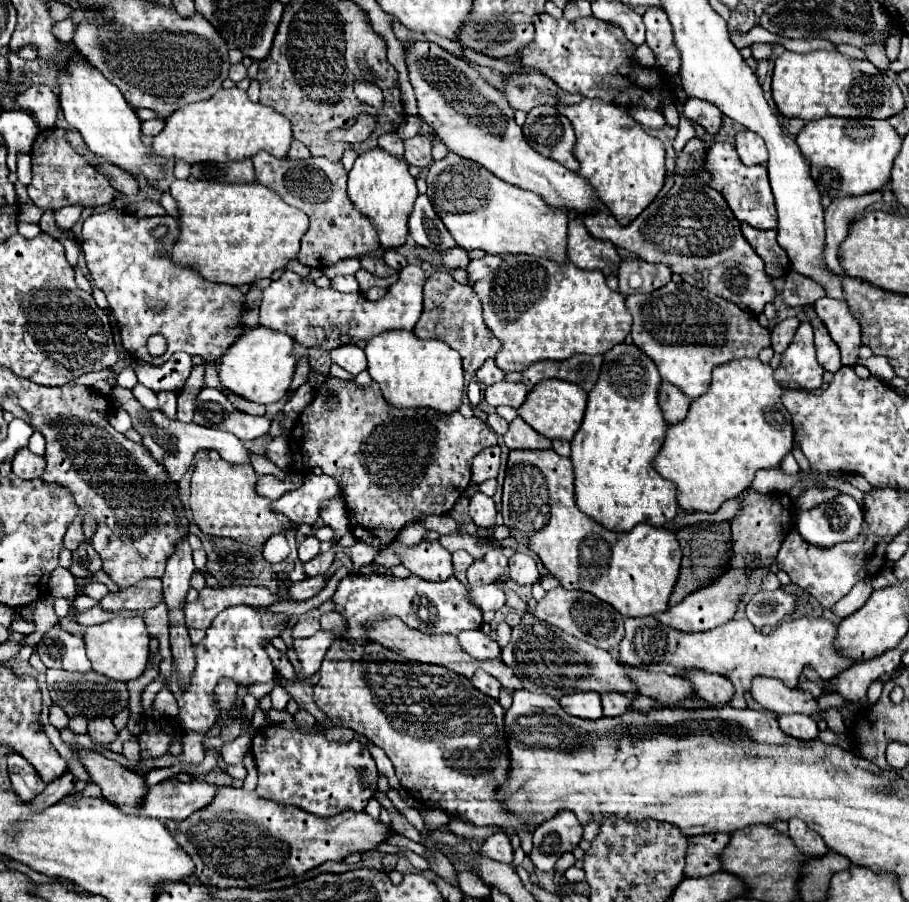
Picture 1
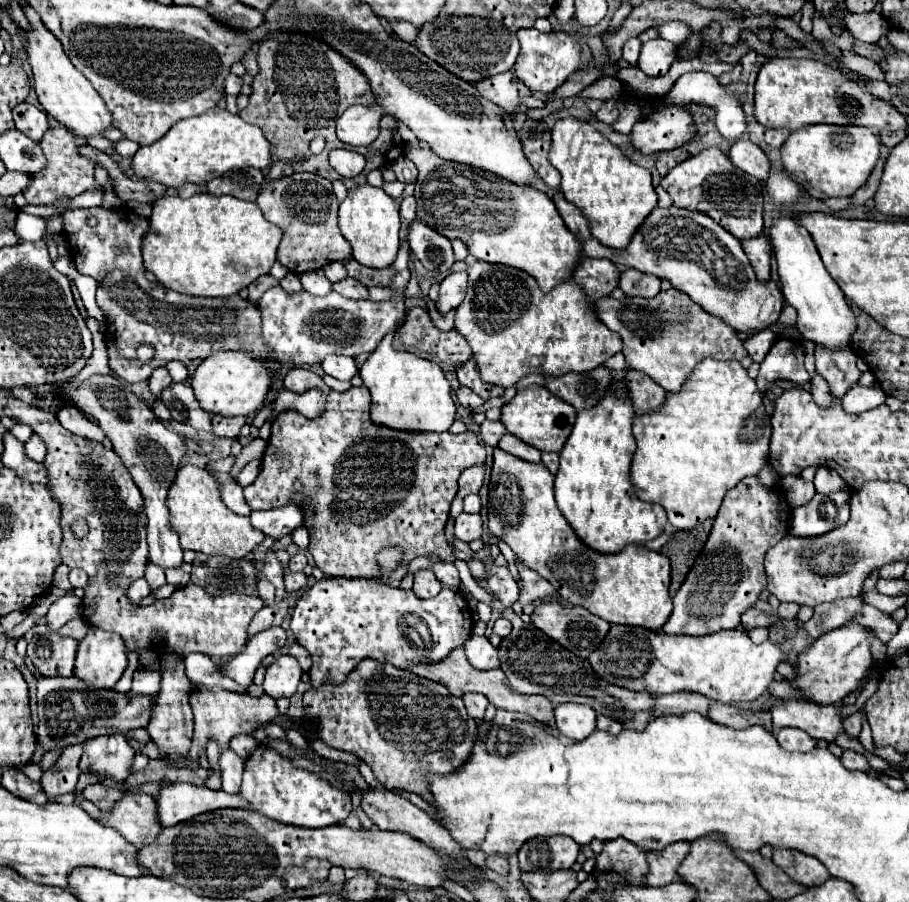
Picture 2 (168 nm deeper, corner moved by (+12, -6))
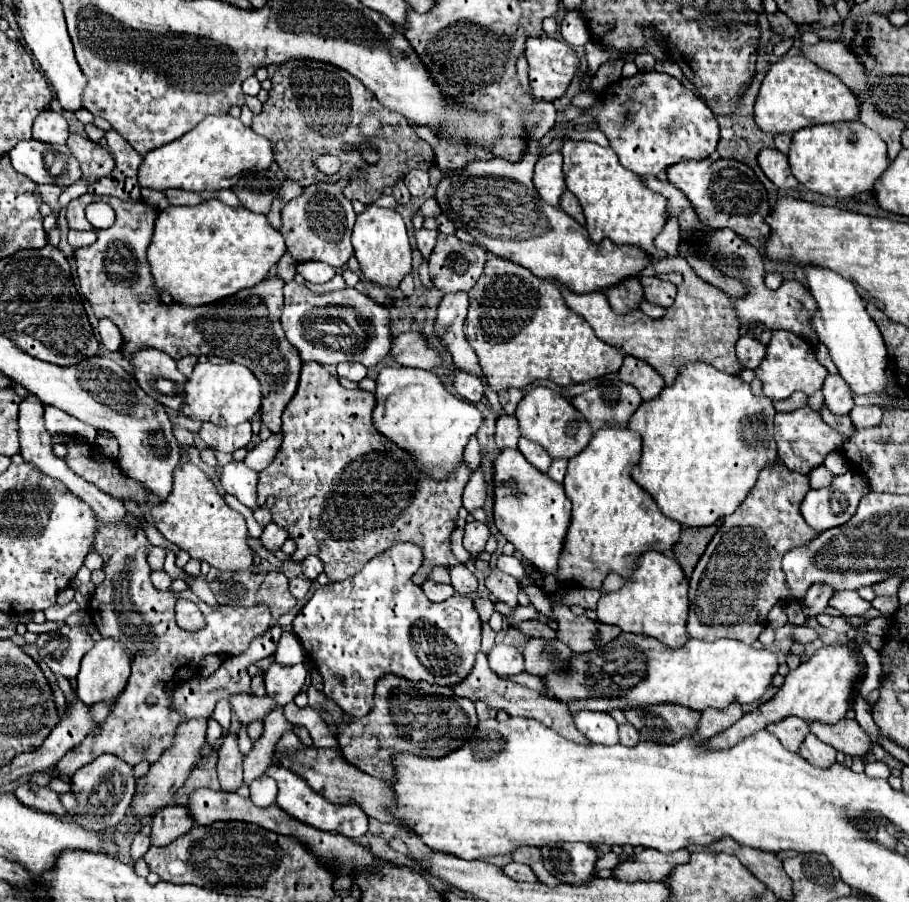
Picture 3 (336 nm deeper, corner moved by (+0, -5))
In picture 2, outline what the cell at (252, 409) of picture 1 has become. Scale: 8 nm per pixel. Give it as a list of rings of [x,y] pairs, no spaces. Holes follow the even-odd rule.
[[[216,414],[216,416],[212,416],[212,422],[214,422],[212,432],[214,432],[216,436],[238,438],[238,432],[240,432],[240,428],[246,424],[246,418],[244,418],[244,416],[226,418],[226,416],[222,416],[222,414]]]

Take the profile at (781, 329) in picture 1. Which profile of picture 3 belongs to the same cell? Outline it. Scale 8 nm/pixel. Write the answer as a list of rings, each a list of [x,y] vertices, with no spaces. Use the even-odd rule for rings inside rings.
[[[750,335],[740,337],[736,343],[736,355],[738,355],[742,369],[756,369],[760,361],[764,359],[764,353],[766,353],[766,347]]]

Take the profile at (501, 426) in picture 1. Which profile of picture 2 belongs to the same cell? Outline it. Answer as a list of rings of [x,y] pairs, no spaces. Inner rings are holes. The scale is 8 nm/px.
[[[484,420],[480,424],[480,436],[484,440],[484,444],[488,446],[496,446],[498,440],[506,434],[506,426],[502,422],[492,422],[492,420]]]

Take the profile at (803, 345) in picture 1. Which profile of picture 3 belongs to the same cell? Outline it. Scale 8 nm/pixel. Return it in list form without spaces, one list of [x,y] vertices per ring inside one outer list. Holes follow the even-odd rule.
[[[772,331],[772,339],[768,343],[766,357],[756,367],[756,377],[762,381],[764,395],[772,401],[778,401],[778,399],[790,397],[794,391],[802,391],[810,397],[818,389],[822,389],[824,379],[828,377],[828,371],[824,365],[816,361],[814,347],[808,341],[792,333],[786,333],[786,331]]]

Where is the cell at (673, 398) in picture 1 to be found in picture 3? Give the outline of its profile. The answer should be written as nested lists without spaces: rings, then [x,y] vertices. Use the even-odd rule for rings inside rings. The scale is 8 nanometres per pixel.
[[[630,355],[624,357],[624,365],[620,367],[618,375],[624,383],[634,385],[644,401],[654,399],[664,387],[664,379],[656,373],[656,369],[652,369],[646,361],[640,361]]]

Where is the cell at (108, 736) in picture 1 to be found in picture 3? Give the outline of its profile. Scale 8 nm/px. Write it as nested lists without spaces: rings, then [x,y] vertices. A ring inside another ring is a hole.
[[[100,755],[96,761],[88,763],[86,767],[78,769],[72,775],[70,787],[72,787],[72,793],[78,799],[78,805],[72,811],[72,815],[76,817],[76,823],[84,829],[102,833],[102,831],[114,829],[126,817],[126,811],[128,811],[128,807],[132,803],[132,797],[136,793],[134,791],[136,789],[136,779],[132,777],[132,767],[124,761],[120,761],[120,757]]]

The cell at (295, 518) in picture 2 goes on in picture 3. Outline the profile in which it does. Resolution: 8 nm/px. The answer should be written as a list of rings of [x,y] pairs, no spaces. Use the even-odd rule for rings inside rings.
[[[270,523],[260,535],[260,541],[268,551],[278,551],[286,539],[288,539],[288,533],[284,533],[284,529],[280,529],[276,523]]]

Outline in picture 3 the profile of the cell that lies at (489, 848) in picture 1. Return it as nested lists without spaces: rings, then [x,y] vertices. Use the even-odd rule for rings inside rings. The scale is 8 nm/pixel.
[[[508,863],[504,867],[504,873],[516,881],[530,881],[530,883],[536,883],[538,877],[536,873],[528,867],[528,865],[520,865],[520,863]]]

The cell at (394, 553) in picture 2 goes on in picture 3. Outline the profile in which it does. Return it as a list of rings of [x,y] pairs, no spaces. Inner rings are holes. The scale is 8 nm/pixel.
[[[394,545],[364,565],[360,573],[346,581],[320,587],[302,607],[292,623],[304,655],[324,677],[324,695],[340,705],[352,717],[364,717],[374,707],[374,687],[384,675],[396,675],[408,681],[428,681],[430,685],[454,687],[468,677],[474,667],[482,641],[482,623],[466,595],[452,595],[444,603],[432,603],[424,591],[412,583],[412,575],[422,565],[422,553],[416,545]]]

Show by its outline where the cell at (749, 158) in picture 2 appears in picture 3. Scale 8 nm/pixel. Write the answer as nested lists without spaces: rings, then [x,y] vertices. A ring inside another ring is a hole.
[[[764,149],[758,155],[758,163],[764,171],[764,175],[782,189],[794,189],[798,187],[796,177],[790,173],[790,165],[788,165],[788,157],[776,149]]]

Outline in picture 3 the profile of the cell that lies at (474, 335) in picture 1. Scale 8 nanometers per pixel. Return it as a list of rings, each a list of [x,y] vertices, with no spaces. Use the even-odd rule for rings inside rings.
[[[408,331],[400,333],[392,339],[392,349],[390,355],[394,361],[402,367],[418,367],[418,369],[432,369],[436,365],[442,365],[440,355],[436,349],[428,347],[424,337],[420,333]]]

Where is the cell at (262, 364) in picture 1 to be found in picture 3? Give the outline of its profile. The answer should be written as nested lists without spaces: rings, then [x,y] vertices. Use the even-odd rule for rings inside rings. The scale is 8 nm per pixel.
[[[210,361],[198,363],[192,375],[186,379],[184,391],[186,391],[186,399],[180,413],[184,413],[194,421],[208,421],[218,427],[240,425],[244,421],[250,421],[260,411],[260,401],[262,401],[260,383],[256,381],[254,373],[248,367],[232,361],[224,365]]]

